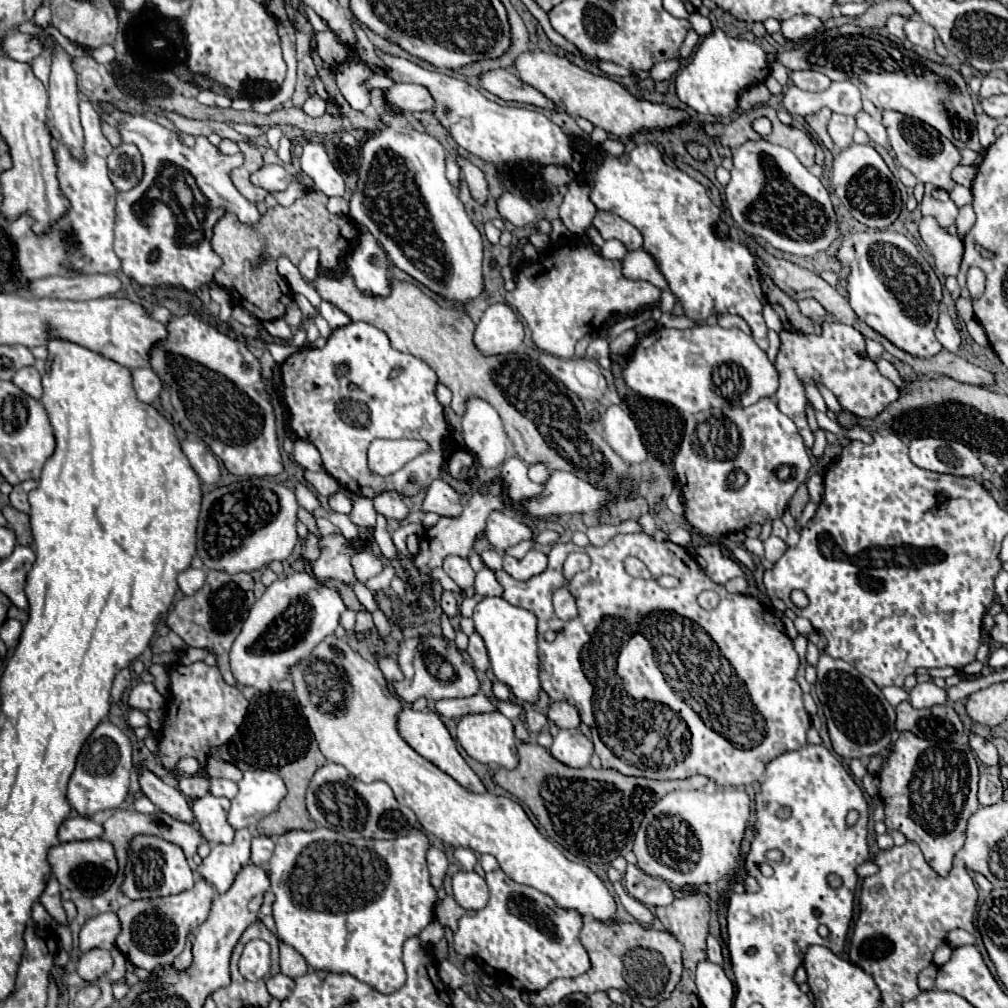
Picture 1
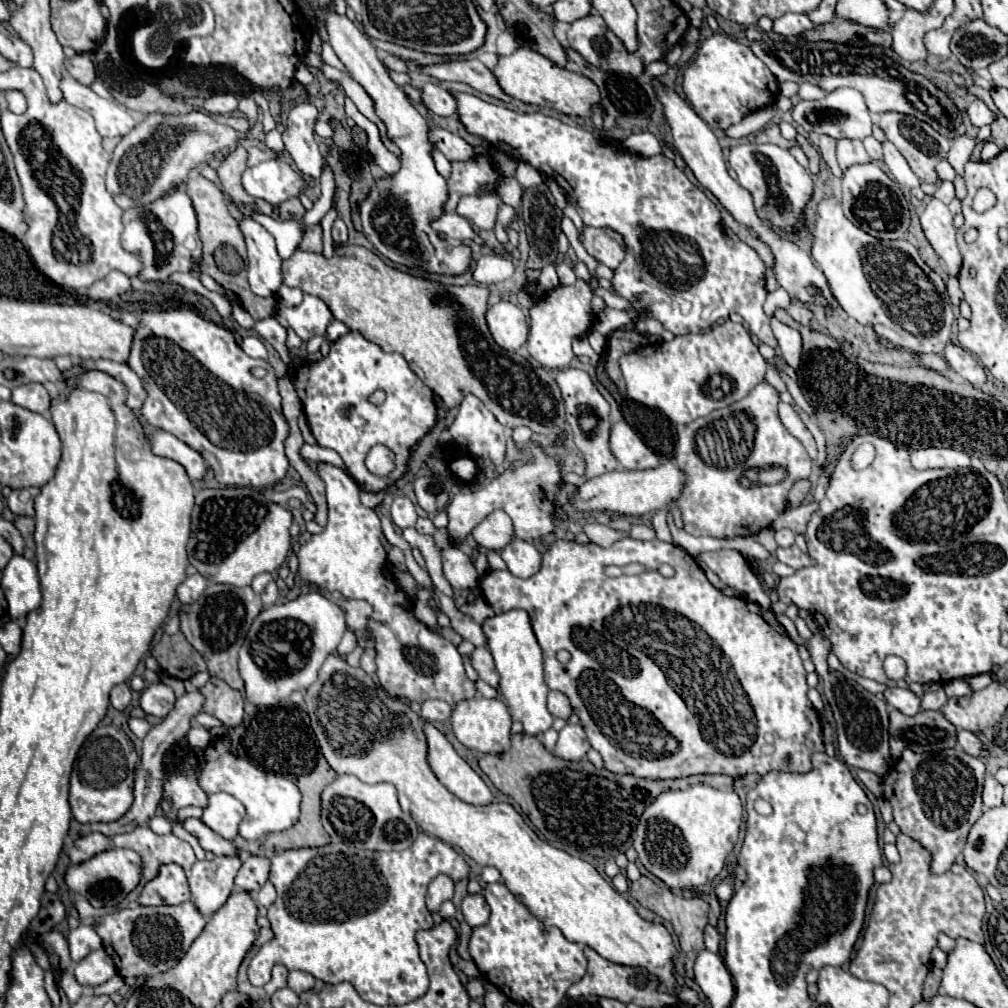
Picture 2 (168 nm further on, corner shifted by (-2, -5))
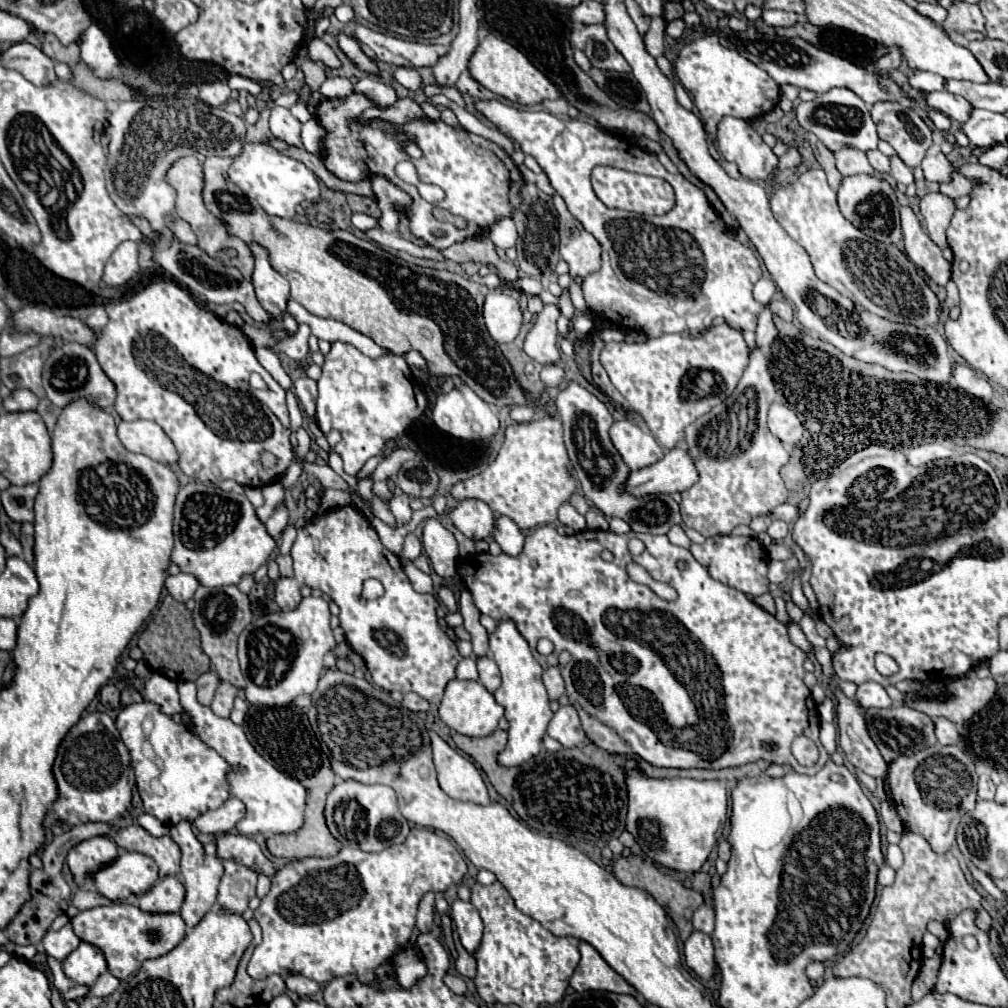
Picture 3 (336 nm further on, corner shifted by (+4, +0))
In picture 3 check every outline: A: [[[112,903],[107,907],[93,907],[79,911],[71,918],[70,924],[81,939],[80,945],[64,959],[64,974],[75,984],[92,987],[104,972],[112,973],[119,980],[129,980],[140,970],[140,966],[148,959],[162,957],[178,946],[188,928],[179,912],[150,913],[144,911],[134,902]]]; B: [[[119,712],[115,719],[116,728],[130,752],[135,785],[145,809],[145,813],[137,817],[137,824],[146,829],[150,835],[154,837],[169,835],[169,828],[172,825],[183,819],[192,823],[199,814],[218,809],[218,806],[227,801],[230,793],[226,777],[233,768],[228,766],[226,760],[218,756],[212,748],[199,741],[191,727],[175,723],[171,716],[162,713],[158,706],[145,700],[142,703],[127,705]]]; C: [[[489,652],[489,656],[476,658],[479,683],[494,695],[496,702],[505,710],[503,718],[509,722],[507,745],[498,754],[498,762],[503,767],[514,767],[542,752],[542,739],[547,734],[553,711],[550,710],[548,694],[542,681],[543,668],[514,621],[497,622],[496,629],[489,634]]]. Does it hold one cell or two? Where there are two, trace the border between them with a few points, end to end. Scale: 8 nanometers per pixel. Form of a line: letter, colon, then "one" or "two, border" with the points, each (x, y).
A: two, border (81, 941), (90, 942), (101, 951), (105, 959), (107, 971)
B: two, border (145, 813), (147, 812), (155, 816), (168, 828)
C: two, border (490, 655), (497, 666), (500, 678), (499, 684), (493, 693)

